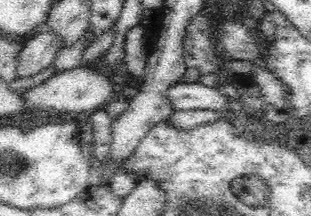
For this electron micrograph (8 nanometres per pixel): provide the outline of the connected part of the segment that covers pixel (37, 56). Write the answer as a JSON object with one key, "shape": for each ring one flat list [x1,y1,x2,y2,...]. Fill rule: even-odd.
{"shape":[[46,28,45,31,27,39,22,50,18,53,17,77,26,78,41,73,43,69,54,62,62,49,61,35]]}

